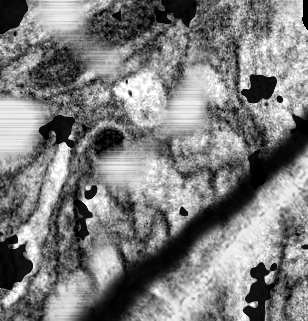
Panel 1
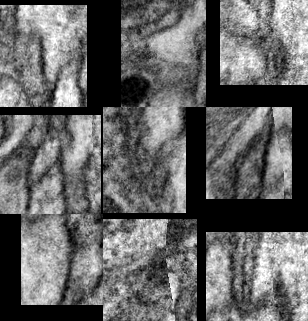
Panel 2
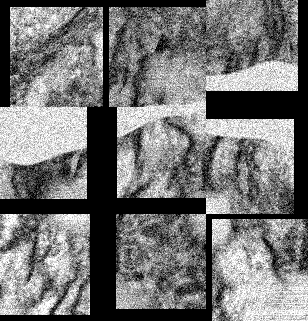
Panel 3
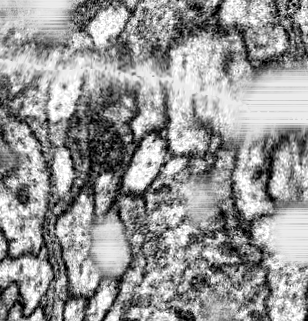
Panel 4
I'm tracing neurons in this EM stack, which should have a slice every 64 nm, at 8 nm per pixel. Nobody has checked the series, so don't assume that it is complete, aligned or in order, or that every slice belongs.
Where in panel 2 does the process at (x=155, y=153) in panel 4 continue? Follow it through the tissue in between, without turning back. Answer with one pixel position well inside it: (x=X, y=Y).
(x=84, y=126)

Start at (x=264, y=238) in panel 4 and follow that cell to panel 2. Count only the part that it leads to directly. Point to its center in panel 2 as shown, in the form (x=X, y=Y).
(x=38, y=254)

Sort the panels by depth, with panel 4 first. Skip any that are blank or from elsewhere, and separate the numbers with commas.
4, 3, 2, 1

